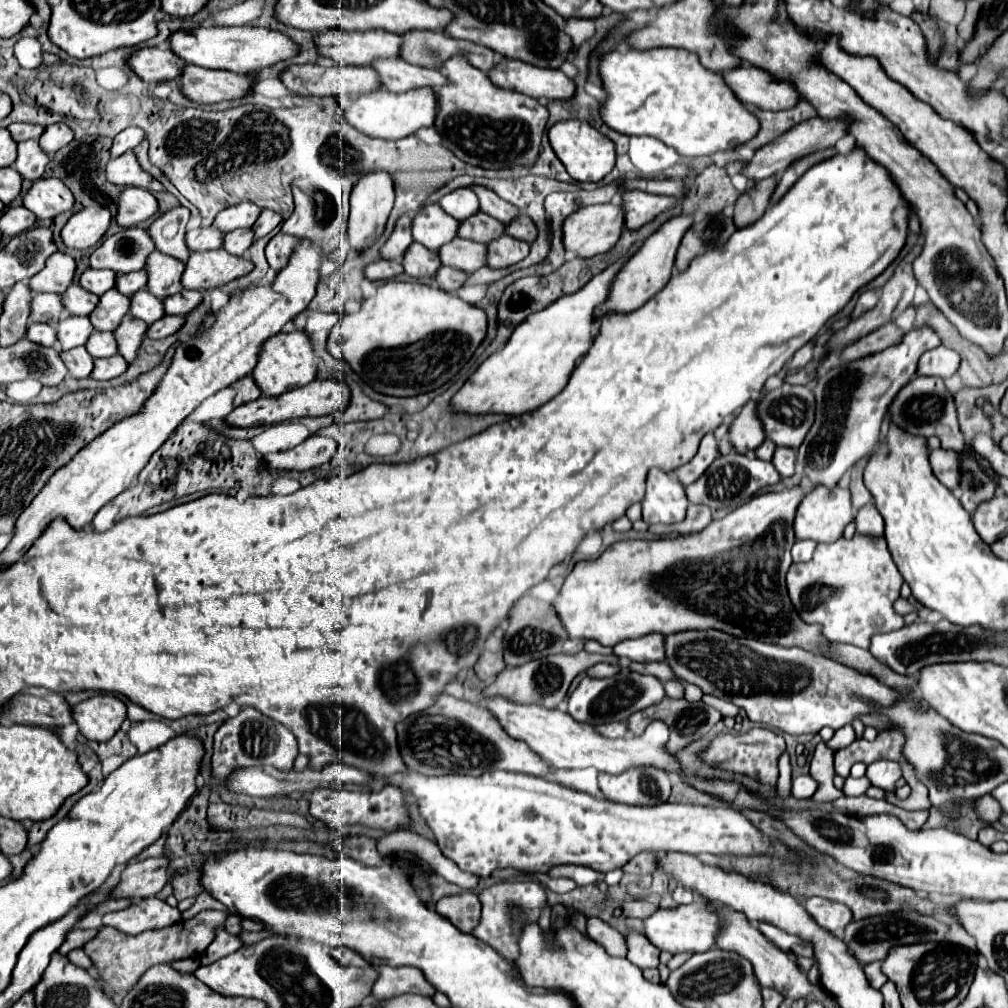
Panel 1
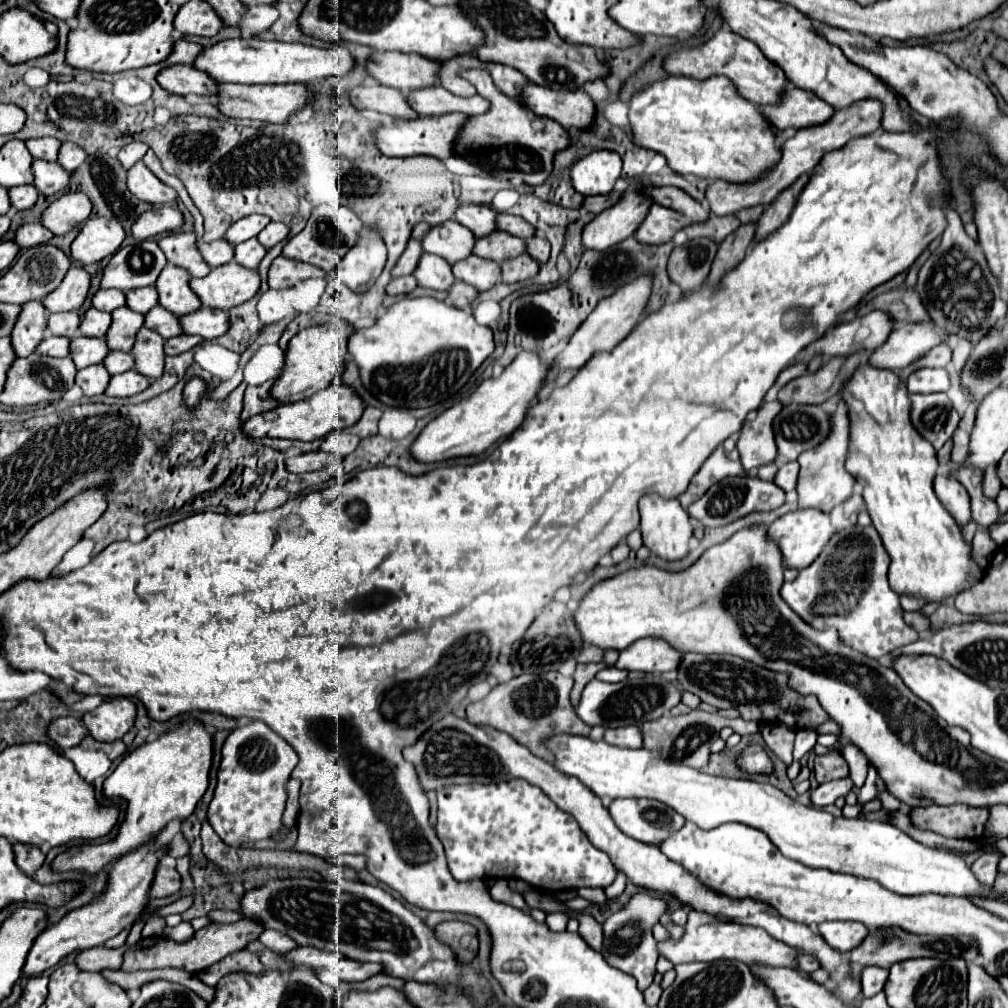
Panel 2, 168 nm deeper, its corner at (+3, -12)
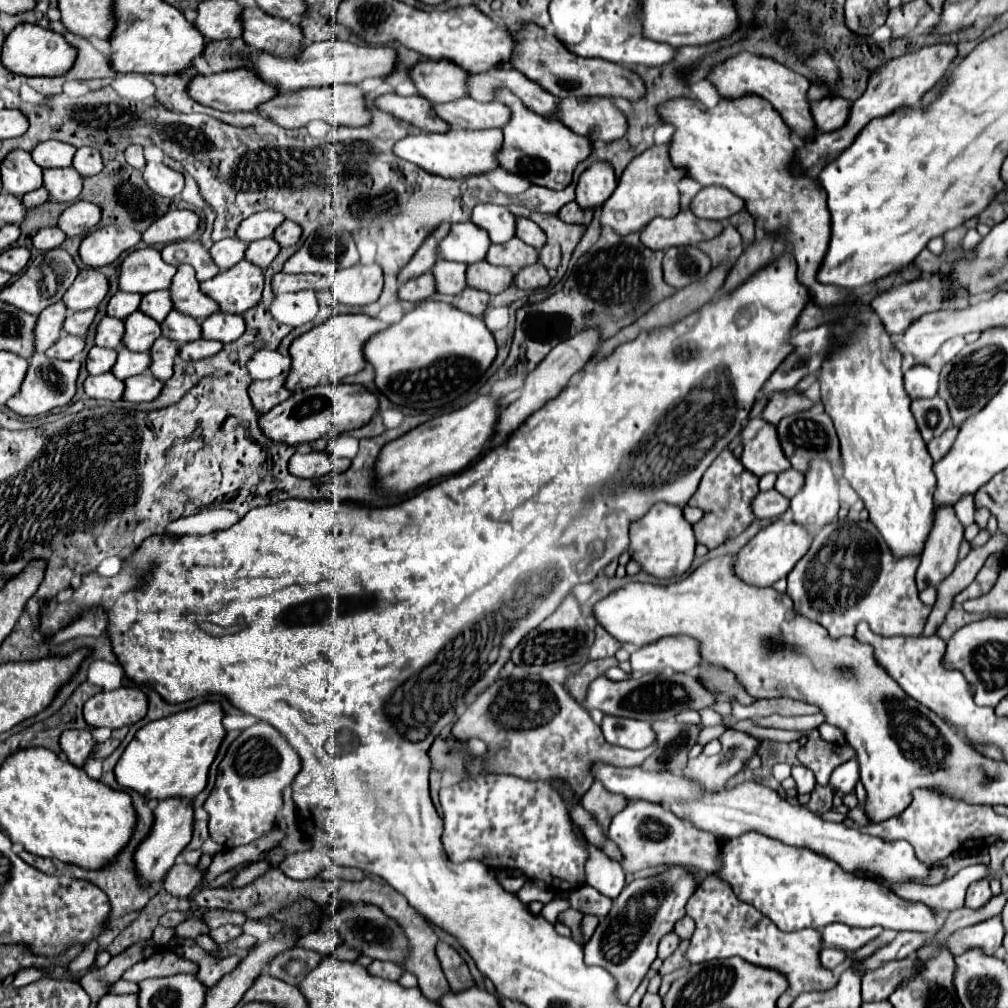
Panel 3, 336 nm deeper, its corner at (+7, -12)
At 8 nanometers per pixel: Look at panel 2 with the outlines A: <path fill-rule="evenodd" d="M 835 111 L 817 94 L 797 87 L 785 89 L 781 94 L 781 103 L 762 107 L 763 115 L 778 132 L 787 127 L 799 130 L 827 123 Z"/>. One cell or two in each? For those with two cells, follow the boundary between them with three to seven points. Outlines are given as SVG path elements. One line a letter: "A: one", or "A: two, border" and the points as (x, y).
A: one

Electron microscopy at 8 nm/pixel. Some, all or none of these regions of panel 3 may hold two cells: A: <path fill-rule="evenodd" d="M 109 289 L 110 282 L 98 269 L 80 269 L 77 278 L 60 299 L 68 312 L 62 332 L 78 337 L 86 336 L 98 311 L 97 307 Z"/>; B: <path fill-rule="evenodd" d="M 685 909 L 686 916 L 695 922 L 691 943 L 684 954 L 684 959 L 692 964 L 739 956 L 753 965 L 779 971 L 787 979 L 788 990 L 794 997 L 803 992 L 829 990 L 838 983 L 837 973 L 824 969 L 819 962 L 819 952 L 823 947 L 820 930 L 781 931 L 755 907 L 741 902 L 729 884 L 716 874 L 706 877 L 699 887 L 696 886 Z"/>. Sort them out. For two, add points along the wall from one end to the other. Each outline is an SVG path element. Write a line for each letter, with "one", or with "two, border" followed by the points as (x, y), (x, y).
A: two, border (96, 308), (91, 307), (68, 312)
B: one

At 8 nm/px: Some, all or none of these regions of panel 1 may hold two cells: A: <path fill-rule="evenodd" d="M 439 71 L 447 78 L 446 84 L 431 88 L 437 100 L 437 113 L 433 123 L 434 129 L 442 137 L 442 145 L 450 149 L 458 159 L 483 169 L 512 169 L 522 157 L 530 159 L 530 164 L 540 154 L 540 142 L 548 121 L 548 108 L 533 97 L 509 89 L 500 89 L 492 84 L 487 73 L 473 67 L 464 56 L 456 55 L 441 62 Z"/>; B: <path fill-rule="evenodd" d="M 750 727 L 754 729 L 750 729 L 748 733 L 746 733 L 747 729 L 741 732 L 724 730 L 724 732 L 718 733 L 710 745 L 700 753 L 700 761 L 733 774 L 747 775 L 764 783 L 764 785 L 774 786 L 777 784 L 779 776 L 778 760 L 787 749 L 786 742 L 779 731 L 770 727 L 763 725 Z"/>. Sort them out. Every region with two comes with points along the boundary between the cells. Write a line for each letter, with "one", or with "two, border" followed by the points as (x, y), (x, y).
A: one
B: one

